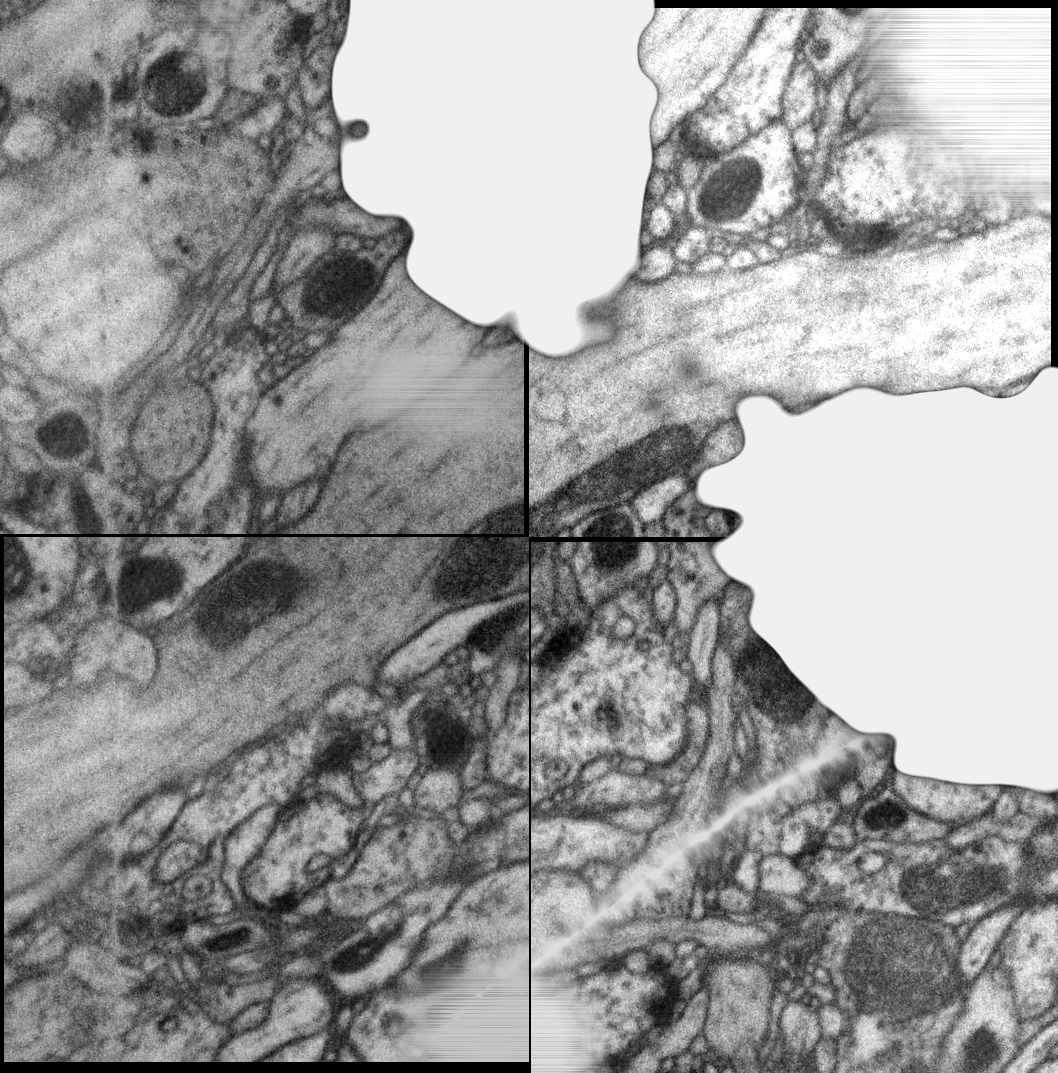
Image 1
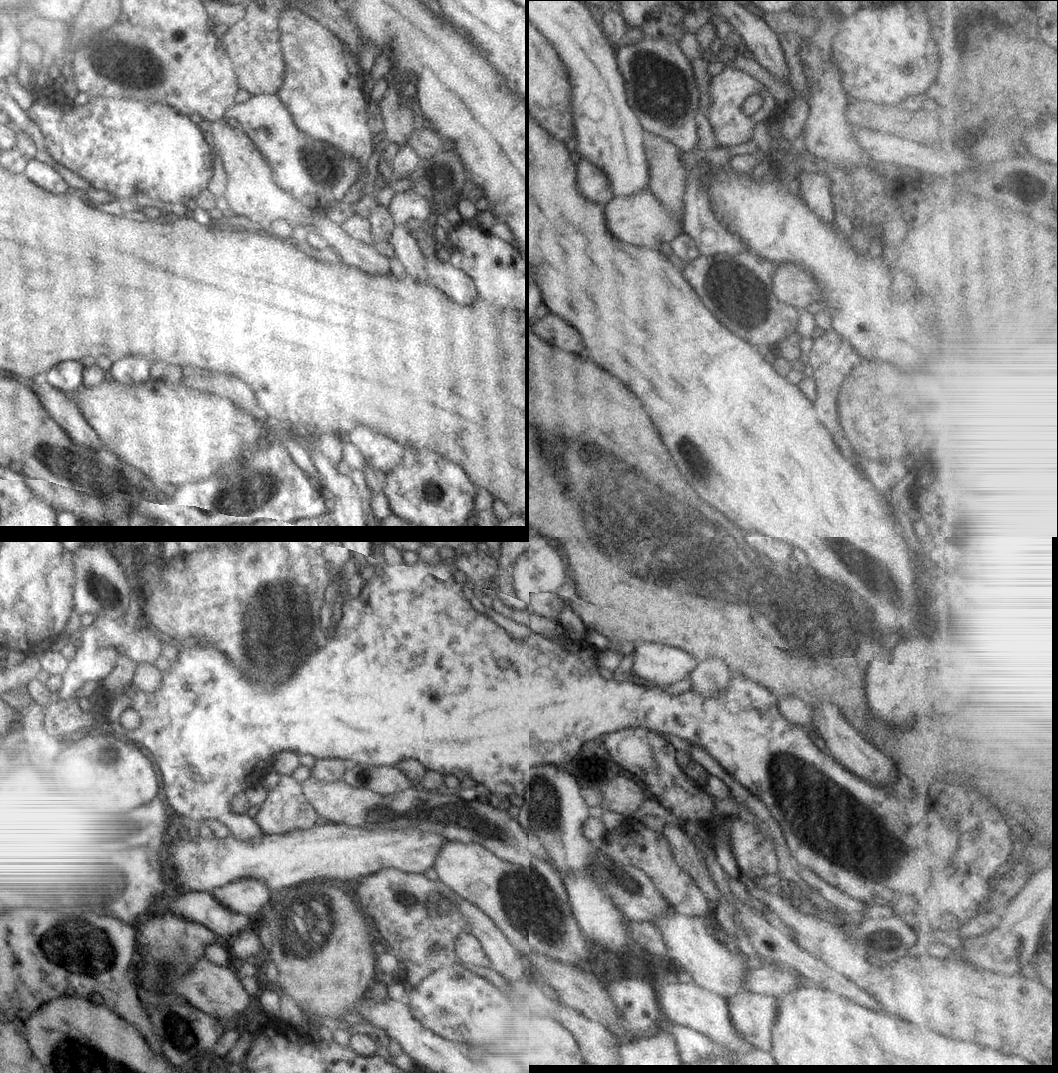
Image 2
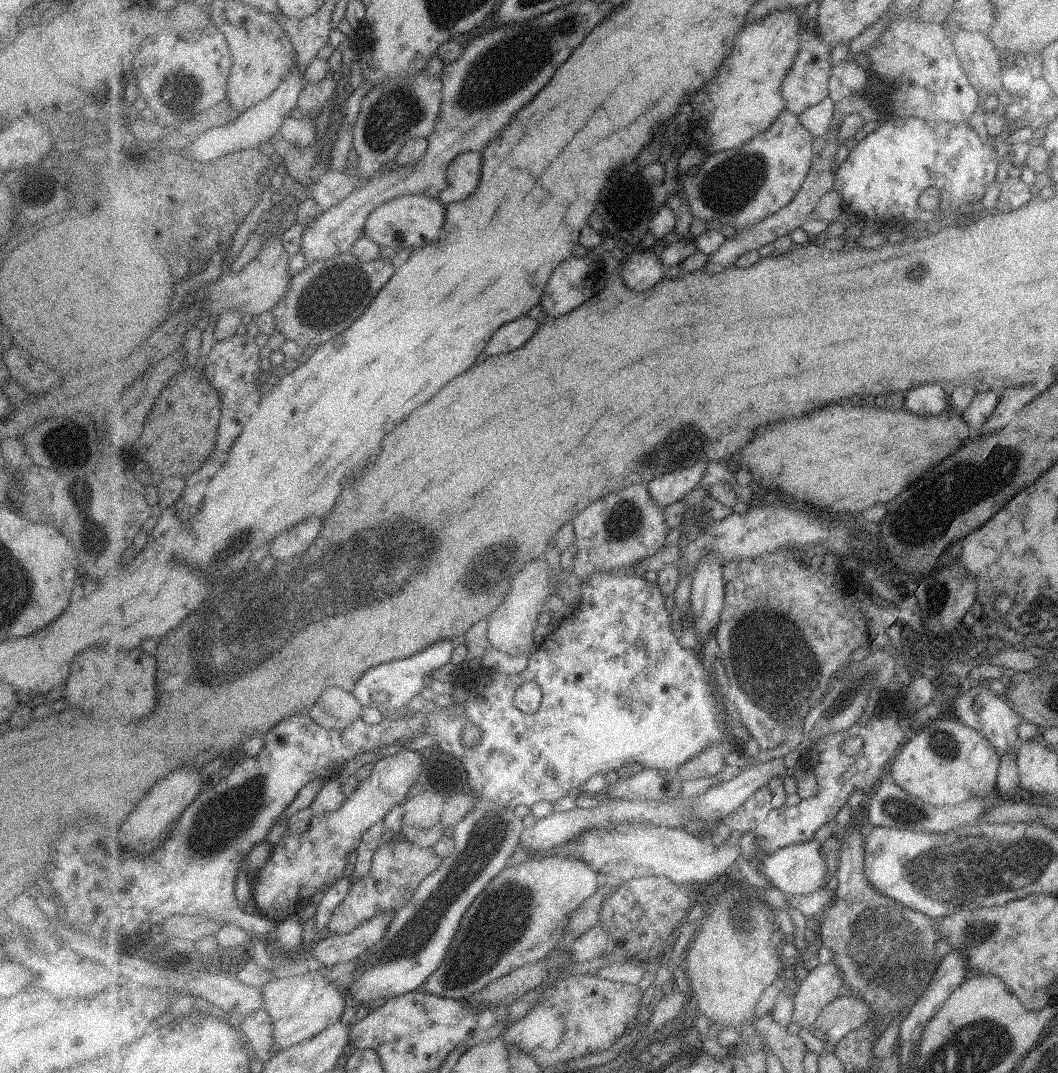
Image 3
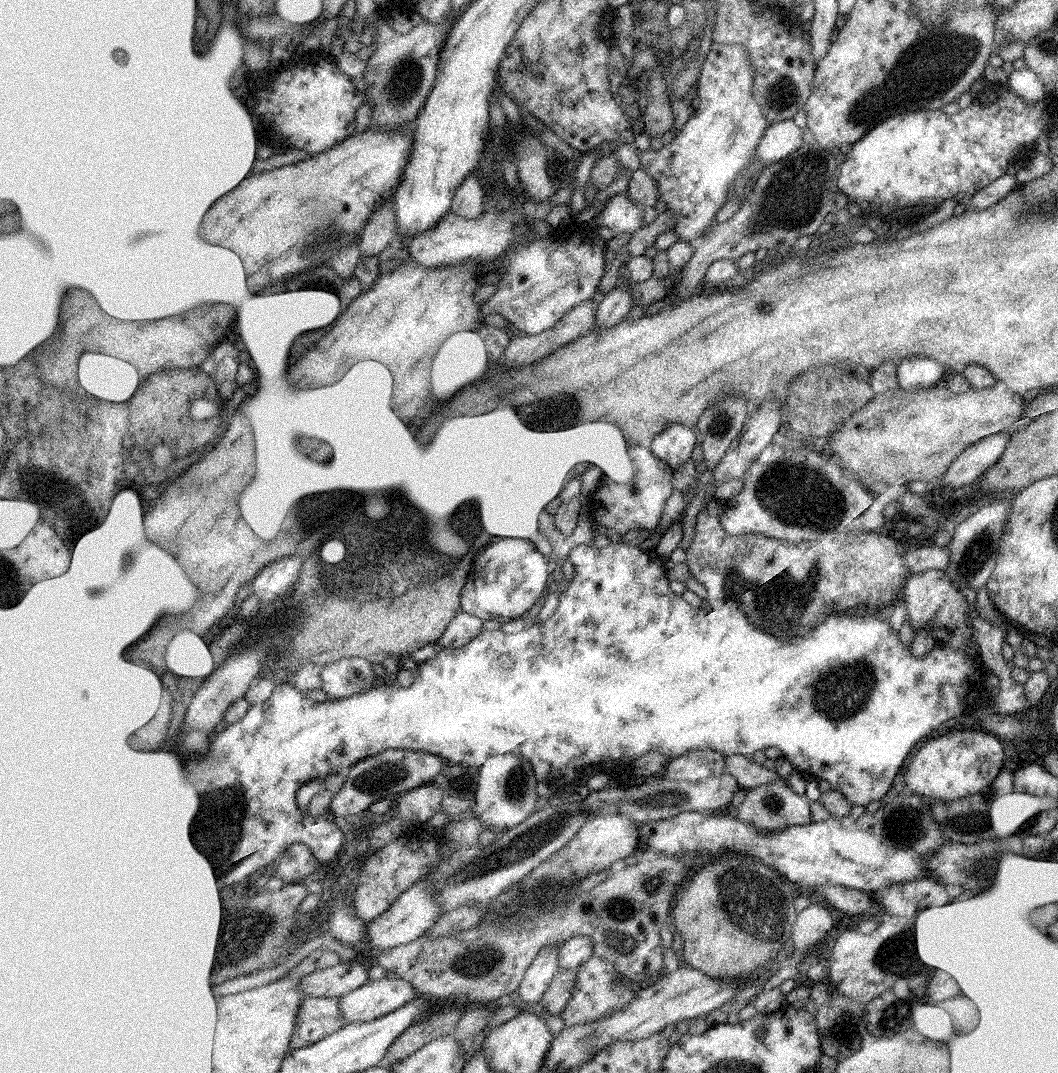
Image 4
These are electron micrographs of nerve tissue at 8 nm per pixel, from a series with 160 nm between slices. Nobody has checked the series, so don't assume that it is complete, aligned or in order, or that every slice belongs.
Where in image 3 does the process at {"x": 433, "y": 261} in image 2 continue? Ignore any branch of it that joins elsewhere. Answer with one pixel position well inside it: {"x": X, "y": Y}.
{"x": 643, "y": 271}

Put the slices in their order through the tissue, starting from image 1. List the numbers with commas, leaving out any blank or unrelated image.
1, 3, 2, 4

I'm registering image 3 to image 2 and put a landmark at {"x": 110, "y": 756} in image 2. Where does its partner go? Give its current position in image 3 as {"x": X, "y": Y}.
{"x": 942, "y": 744}

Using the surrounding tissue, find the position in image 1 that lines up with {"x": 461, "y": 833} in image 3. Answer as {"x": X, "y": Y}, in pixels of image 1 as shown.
{"x": 462, "y": 818}

